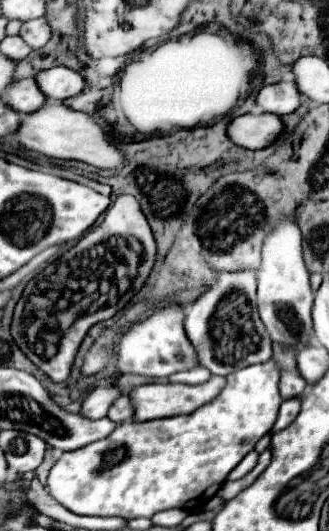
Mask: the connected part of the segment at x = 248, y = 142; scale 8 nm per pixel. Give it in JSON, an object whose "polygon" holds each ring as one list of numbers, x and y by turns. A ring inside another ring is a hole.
{"polygon":[[244,114,228,124,228,138,248,150,270,146,282,132,282,120,276,114]]}

